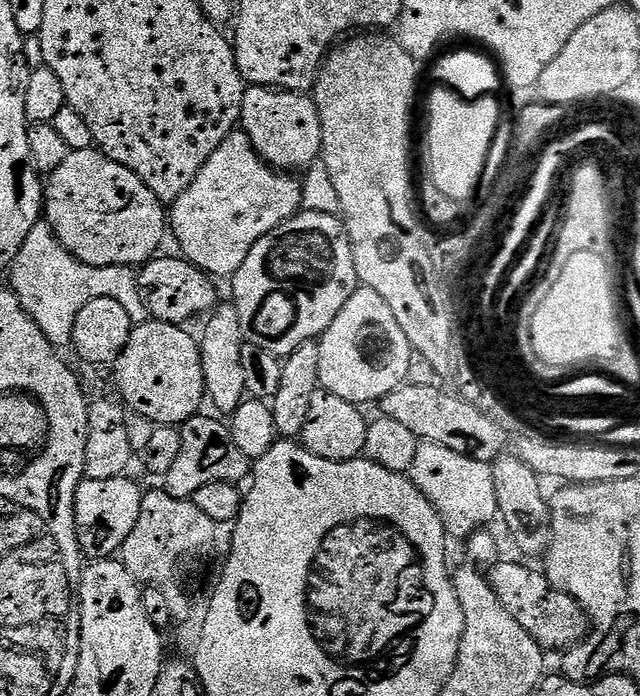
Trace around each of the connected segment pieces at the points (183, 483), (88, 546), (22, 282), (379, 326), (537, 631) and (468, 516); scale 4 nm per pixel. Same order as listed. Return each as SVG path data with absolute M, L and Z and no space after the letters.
M197 414L191 416L179 429L181 436L181 453L175 459L169 472L162 476L163 491L168 492L176 499L191 500L199 488L210 482L226 482L239 485L243 476L250 472L250 460L234 446L231 427L224 424L215 415L204 416Z
M128 476L112 479L85 479L76 487L75 526L81 551L91 559L109 559L121 551L138 518L144 498L144 490Z
M46 222L36 224L34 230L30 230L26 242L22 242L22 250L18 250L18 258L14 258L10 269L11 276L10 287L18 298L22 310L38 326L38 330L42 330L42 334L46 334L49 342L57 346L71 345L74 322L80 311L90 302L94 302L94 298L124 300L127 297L127 292L134 288L132 268L126 266L90 266L86 262L74 258L74 254L70 254L70 250L66 250L66 246L62 246L62 242L58 242L58 238Z
M363 286L357 287L350 302L346 302L346 306L338 310L338 318L334 318L334 322L330 322L324 335L319 337L315 351L318 354L320 388L330 394L338 394L338 398L346 398L346 402L357 406L375 405L386 394L390 394L395 388L405 383L413 354L406 334L402 334L402 326L398 326L390 306L382 302L382 294L374 294L374 290Z
M497 559L496 563L487 569L486 575L494 594L498 594L498 602L506 606L506 611L514 617L514 622L539 642L545 650L560 648L567 650L573 644L580 643L590 631L588 615L584 607L570 594L558 590L549 582L543 571L527 568L519 559Z
M421 441L408 477L434 506L442 518L445 533L451 539L466 540L485 529L488 523L495 521L499 515L491 464L478 462L477 459L458 454L454 450L447 450L437 443Z

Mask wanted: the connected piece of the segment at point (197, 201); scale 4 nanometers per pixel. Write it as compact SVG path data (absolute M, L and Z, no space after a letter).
M242 130L231 132L222 146L210 154L198 178L194 178L194 182L190 182L187 190L170 206L170 232L176 235L179 255L213 278L232 277L238 266L246 262L246 254L254 250L254 242L258 242L258 238L270 234L270 230L301 211L301 181L291 180L288 176L291 175L273 170L264 163L246 133Z

